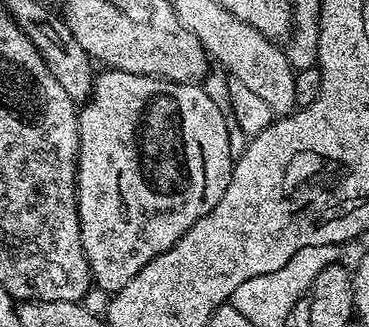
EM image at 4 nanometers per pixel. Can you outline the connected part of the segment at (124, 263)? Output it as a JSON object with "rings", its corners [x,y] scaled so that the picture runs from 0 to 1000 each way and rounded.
{"rings":[[[285,208],[271,220],[257,226],[249,284],[211,333],[217,471],[206,489],[206,630],[217,673],[222,768],[238,795],[257,881],[263,887],[285,884],[285,899],[301,902],[331,878],[341,878],[341,865],[352,865],[352,853],[363,853],[363,841],[374,841],[374,829],[385,829],[385,817],[396,817],[396,804],[407,804],[428,780],[439,780],[453,761],[472,755],[472,743],[482,743],[482,731],[493,731],[493,719],[504,719],[504,706],[515,706],[515,694],[526,694],[526,682],[537,682],[537,670],[556,664],[583,633],[623,560],[634,477],[626,468],[618,407],[623,398],[621,361],[612,355],[610,336],[607,346],[596,336],[593,315],[558,275],[539,272],[545,266],[539,257],[363,229],[352,217],[328,211]]]}

